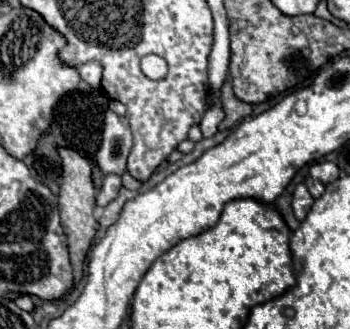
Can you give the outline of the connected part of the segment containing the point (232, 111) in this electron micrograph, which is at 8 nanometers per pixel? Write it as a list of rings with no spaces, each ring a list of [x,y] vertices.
[[[229,78],[225,80],[225,84],[221,88],[221,108],[225,110],[225,120],[219,124],[219,130],[235,128],[243,118],[247,118],[251,114],[251,104],[241,102],[233,94],[233,86],[231,86]]]

